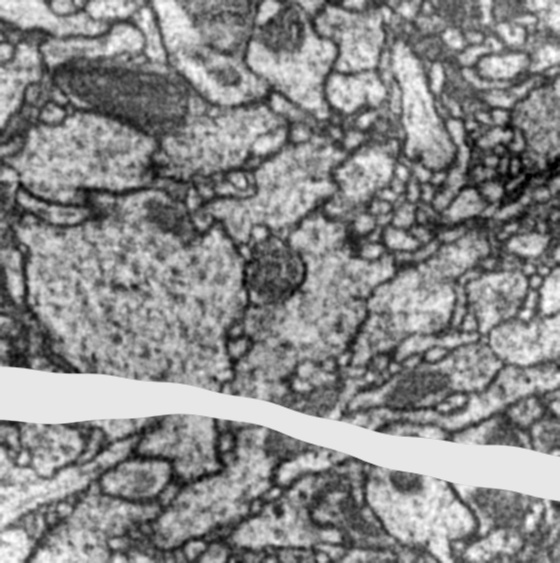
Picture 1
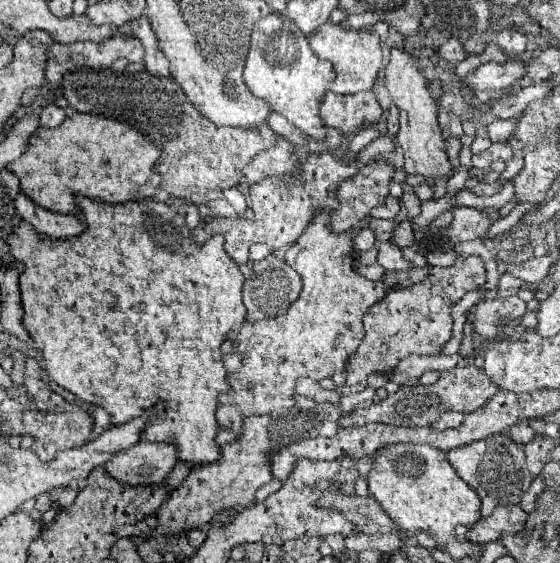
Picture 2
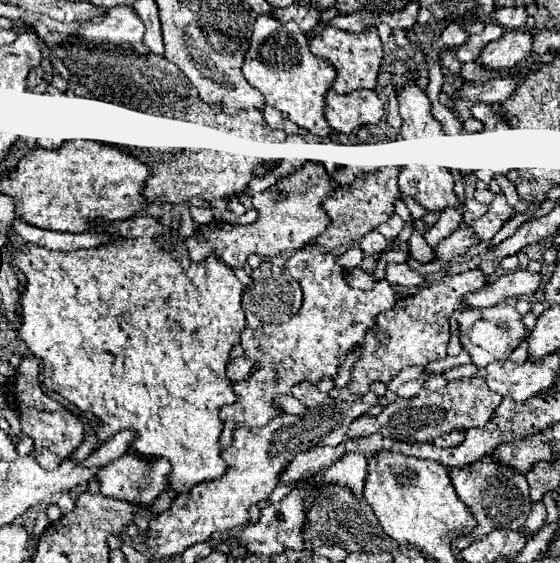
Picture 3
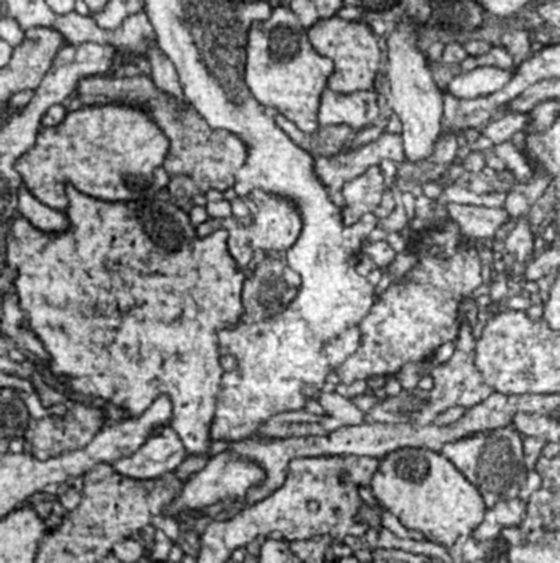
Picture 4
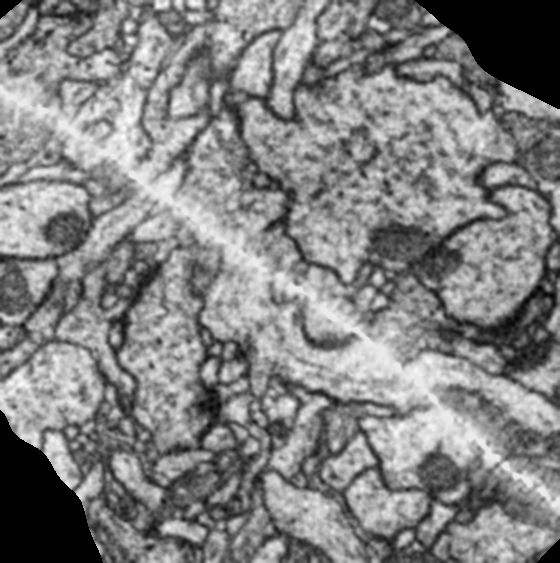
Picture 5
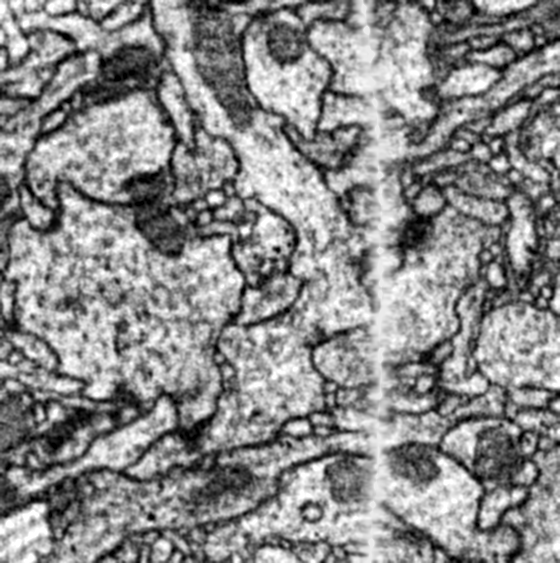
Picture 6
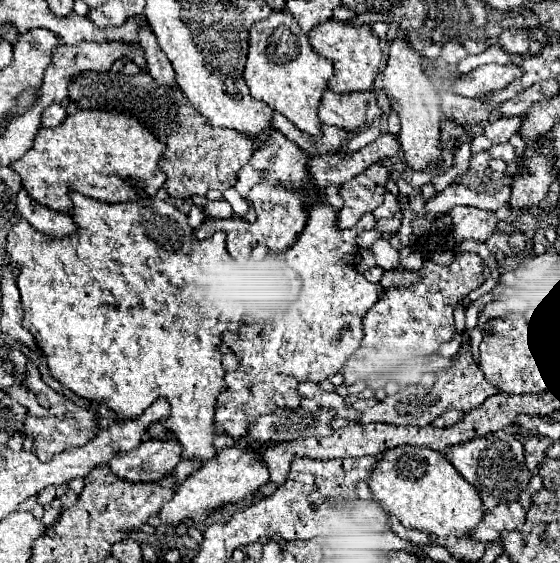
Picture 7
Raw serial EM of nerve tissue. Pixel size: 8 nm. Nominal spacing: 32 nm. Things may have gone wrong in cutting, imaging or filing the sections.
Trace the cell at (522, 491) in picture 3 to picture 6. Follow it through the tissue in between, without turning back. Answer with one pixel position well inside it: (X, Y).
(490, 448)

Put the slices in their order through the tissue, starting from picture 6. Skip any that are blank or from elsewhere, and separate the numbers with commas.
6, 5, 4, 7, 2, 1, 3

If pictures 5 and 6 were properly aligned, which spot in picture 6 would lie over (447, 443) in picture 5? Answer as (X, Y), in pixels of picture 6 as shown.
(261, 64)

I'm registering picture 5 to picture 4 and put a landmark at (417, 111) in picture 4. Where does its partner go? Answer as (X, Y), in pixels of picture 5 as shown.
(292, 505)

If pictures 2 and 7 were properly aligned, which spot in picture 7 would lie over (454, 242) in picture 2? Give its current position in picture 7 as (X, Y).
(454, 242)

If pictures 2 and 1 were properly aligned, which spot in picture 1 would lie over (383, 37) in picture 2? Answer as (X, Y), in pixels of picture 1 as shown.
(386, 17)

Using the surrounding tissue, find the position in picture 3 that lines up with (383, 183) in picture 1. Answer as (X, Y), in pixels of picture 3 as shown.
(379, 217)

